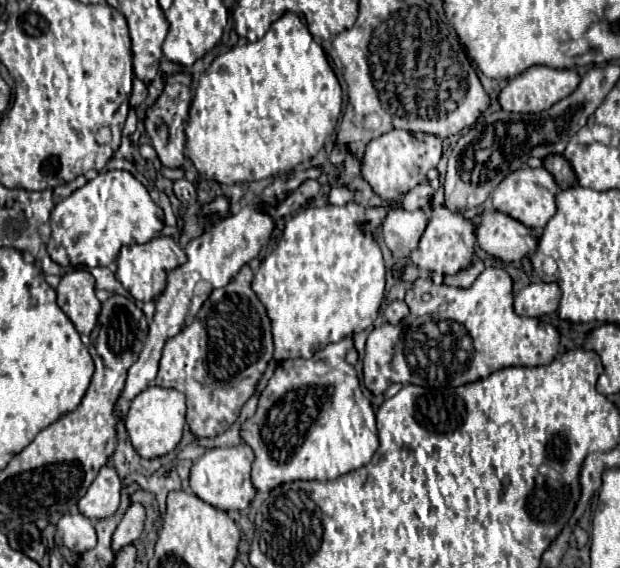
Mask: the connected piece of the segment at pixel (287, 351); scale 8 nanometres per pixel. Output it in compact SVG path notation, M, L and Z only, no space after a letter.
M348 203L344 207L308 207L286 221L276 249L262 261L252 281L252 289L264 303L272 321L276 361L310 359L316 349L338 343L354 333L362 333L374 323L386 285L386 265L376 239L378 225L384 219L386 209L390 207L364 209L356 203Z

